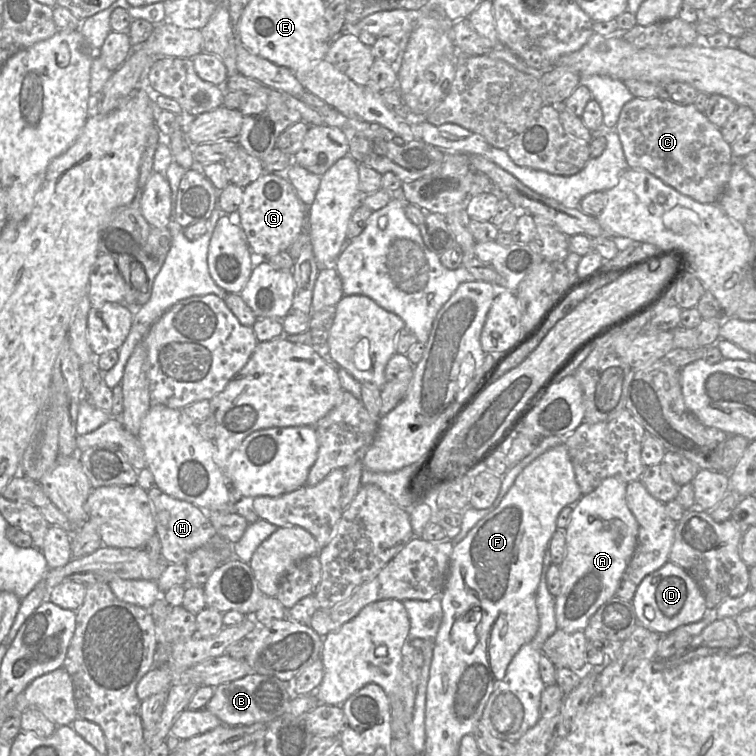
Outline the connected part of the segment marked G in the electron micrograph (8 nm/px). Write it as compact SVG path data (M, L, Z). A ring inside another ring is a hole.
M265 172L243 188L243 199L235 219L256 259L266 259L287 251L298 235L306 230L307 208L284 173Z

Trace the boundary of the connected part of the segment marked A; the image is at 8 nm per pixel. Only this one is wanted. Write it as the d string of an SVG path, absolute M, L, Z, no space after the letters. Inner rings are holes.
M616 477L606 478L593 492L583 495L573 506L569 524L565 529L565 557L559 566L561 587L559 594L555 597L557 627L564 632L583 631L599 607L616 596L622 576L634 554L639 526L626 502L627 484Z

